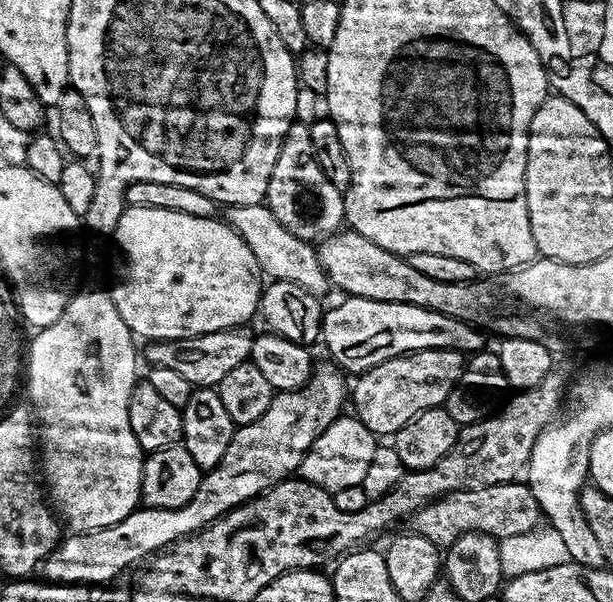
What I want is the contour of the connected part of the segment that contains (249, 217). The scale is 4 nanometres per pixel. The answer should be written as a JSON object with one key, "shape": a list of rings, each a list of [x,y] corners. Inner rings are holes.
{"shape":[[[262,201],[257,204],[241,204],[240,206],[226,207],[225,221],[249,244],[249,252],[257,260],[260,271],[271,280],[289,280],[293,284],[301,284],[305,292],[326,295],[329,290],[327,273],[323,271],[323,265],[319,260],[316,247],[310,241],[293,236],[277,216]]]}

